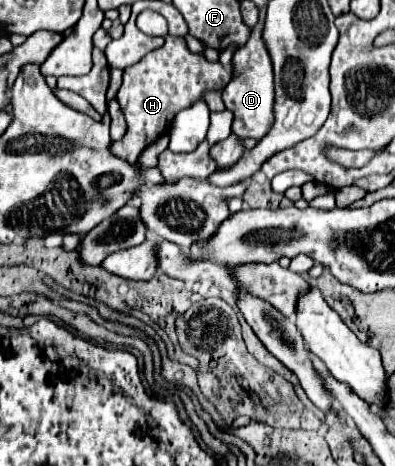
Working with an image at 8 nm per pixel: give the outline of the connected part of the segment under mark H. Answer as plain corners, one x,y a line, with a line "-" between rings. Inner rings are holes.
167,36
165,44
159,50
153,50
153,54
147,54
139,64
133,64
131,68
123,70
123,84
119,88
117,102
121,104
125,120
129,124
129,134
127,134
127,138
113,142
113,154
121,154
121,158
125,158
127,162
137,162
137,158
145,150
145,146
155,142
161,136
163,128
169,130
169,126
179,110
183,110
185,106
191,106
197,98
203,98
205,90
225,86
229,82
229,76
231,76
231,72
227,72
219,62
209,62
203,54
193,54
187,48
185,38
-
125,142
145,142
145,146
125,146

